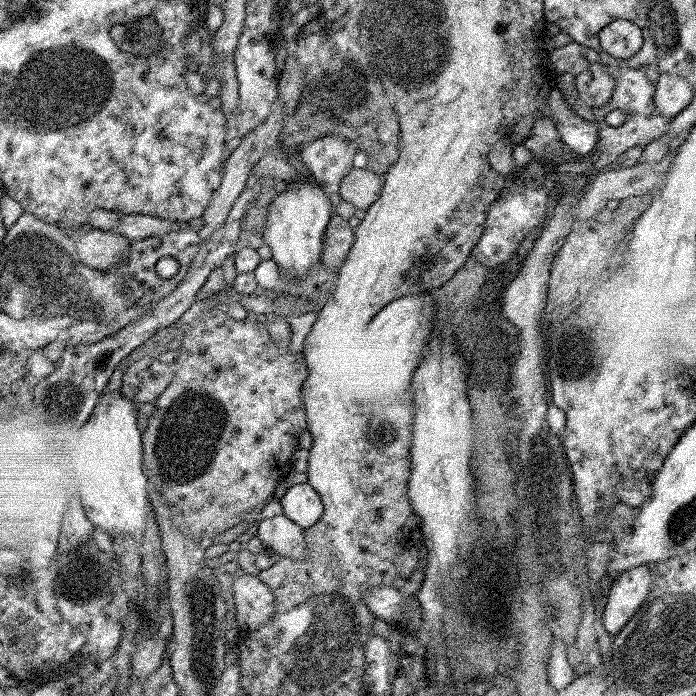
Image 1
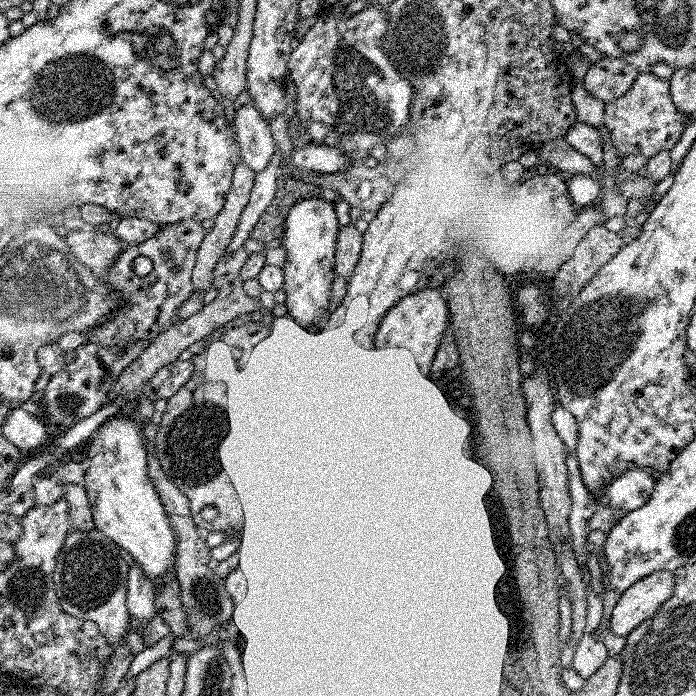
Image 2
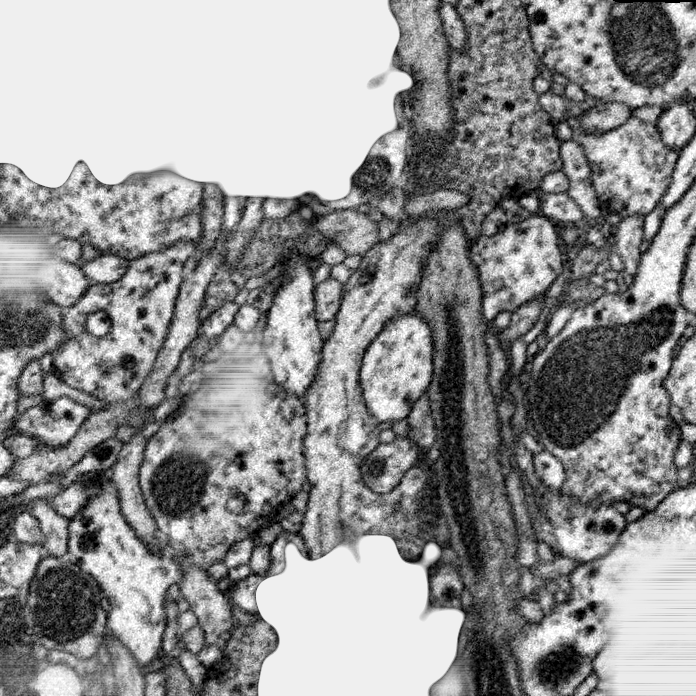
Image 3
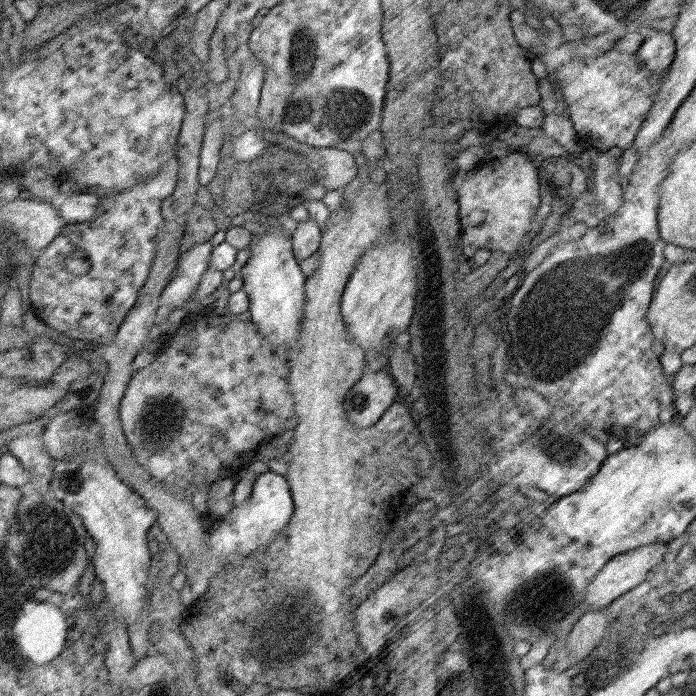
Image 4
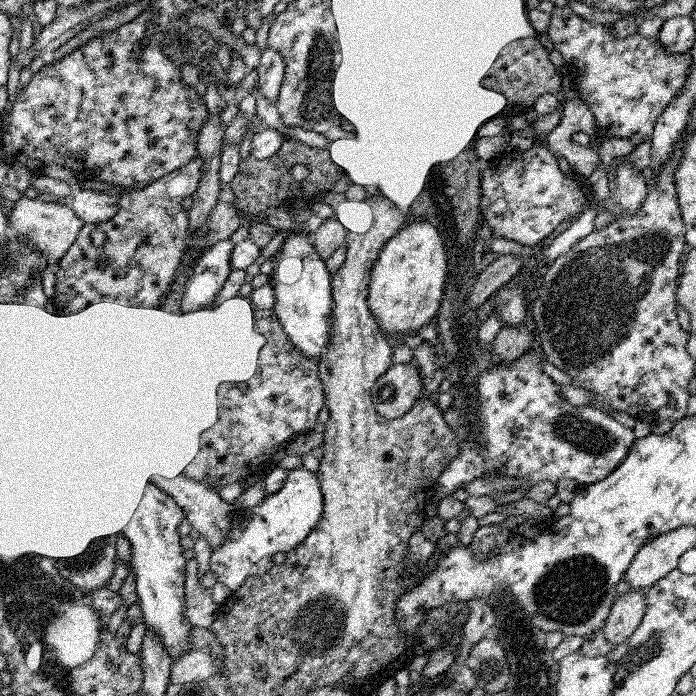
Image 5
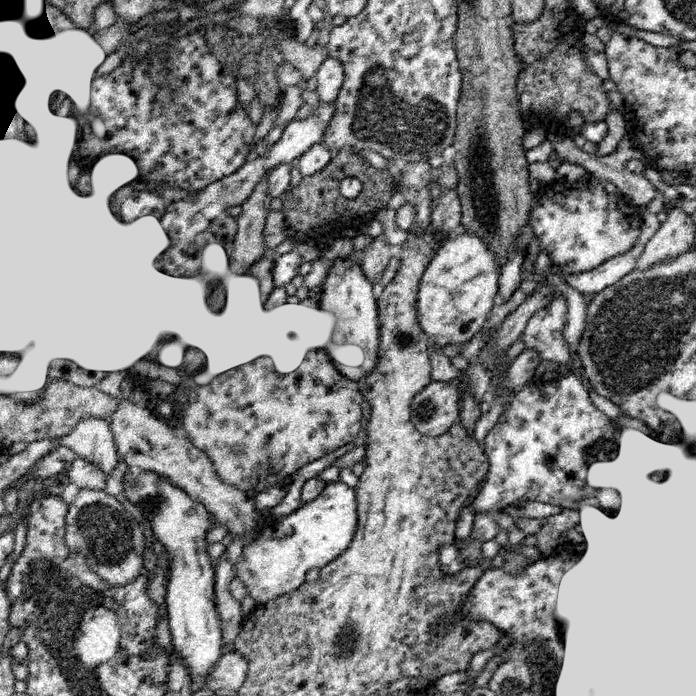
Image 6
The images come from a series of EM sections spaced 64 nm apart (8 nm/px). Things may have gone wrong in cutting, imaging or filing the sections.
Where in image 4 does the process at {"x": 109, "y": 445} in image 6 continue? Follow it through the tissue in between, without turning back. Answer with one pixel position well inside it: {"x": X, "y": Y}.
{"x": 28, "y": 449}

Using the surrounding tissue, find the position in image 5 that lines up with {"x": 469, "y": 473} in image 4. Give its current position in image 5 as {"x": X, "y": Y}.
{"x": 498, "y": 463}

